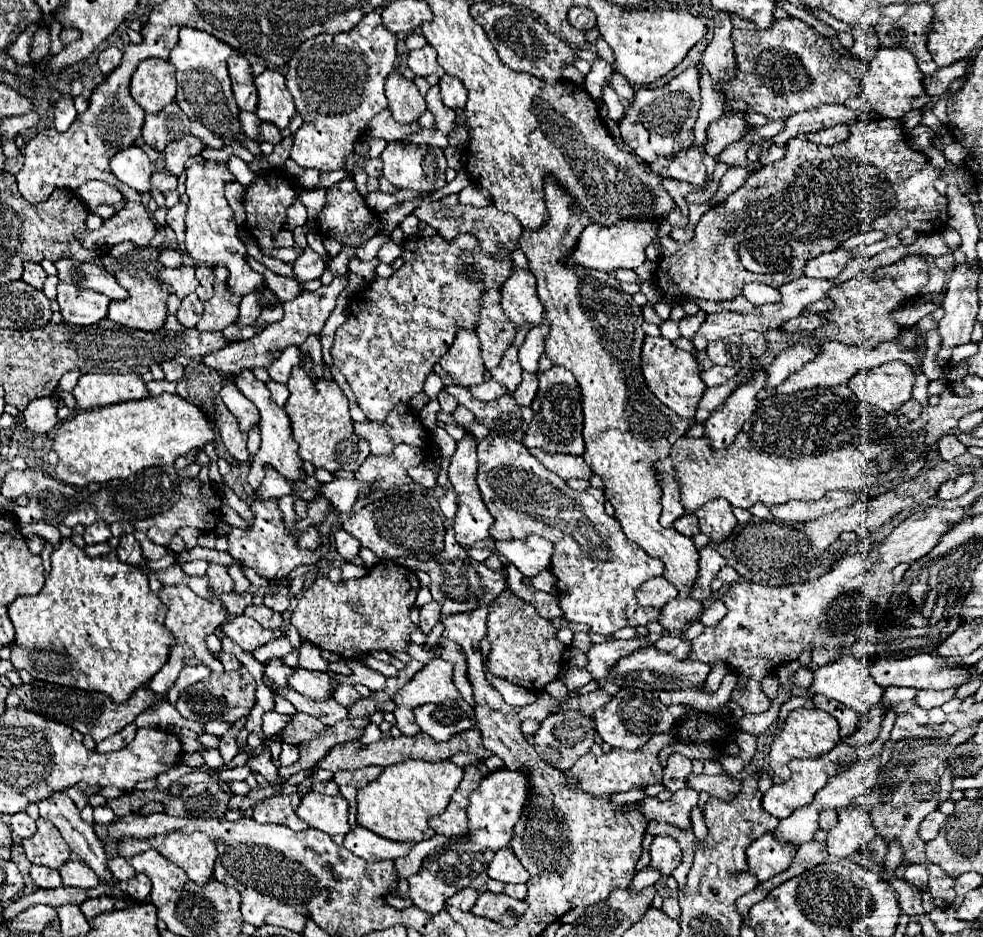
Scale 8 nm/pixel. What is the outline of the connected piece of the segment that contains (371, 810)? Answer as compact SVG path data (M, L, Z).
M408 760L402 764L386 766L384 772L358 790L358 824L384 836L400 842L420 842L432 838L436 832L430 830L428 818L442 814L458 788L464 776L464 768L456 766L452 760L426 762L426 760Z

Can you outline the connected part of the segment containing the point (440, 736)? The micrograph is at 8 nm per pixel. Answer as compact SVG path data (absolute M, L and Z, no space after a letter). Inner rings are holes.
M460 698L456 702L418 706L414 708L414 716L416 716L416 724L420 726L420 732L428 734L436 742L444 742L452 734L476 726L472 710L474 708Z

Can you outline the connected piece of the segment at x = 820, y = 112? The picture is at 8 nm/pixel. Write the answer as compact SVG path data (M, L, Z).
M822 104L818 108L792 114L786 120L784 130L774 136L774 142L776 146L784 146L788 138L794 138L798 134L818 132L818 130L824 130L836 124L852 124L863 116L864 114L852 112L846 104Z

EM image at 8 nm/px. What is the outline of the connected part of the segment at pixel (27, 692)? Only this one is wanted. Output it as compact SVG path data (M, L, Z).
M34 680L32 684L14 686L14 692L20 696L24 708L28 708L28 710L32 710L32 712L36 712L48 720L72 726L80 734L90 734L96 742L102 742L104 738L122 730L126 724L134 722L136 716L142 714L150 704L156 702L156 696L146 686L140 686L140 690L136 690L136 694L132 694L124 704L110 702L108 698L104 698L104 694L56 686L56 684L42 682L42 680Z

